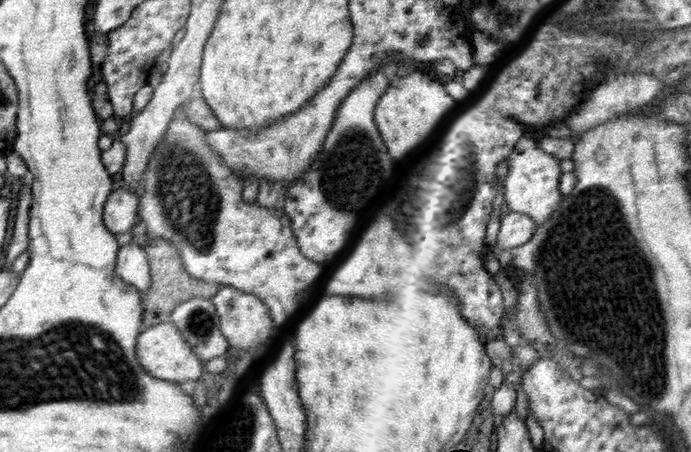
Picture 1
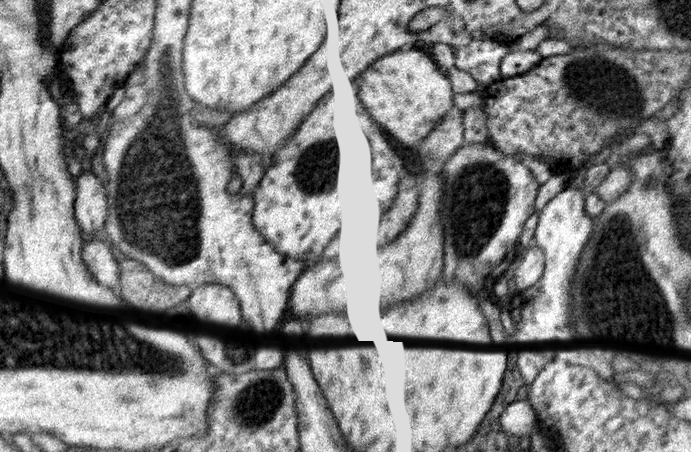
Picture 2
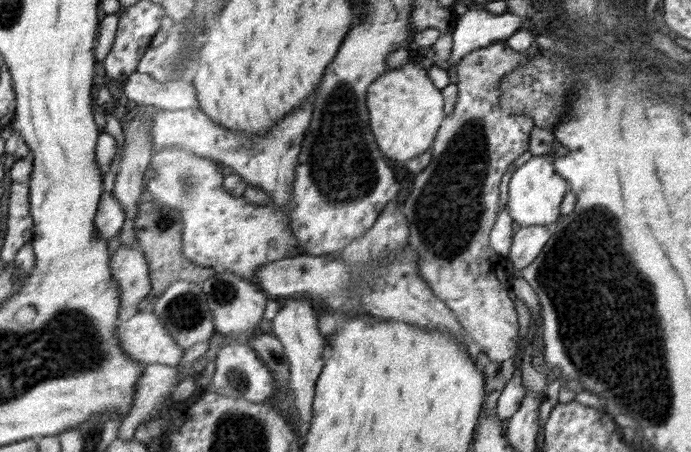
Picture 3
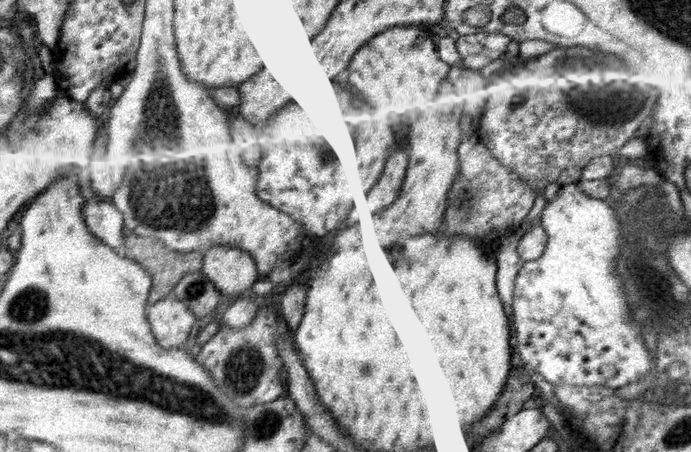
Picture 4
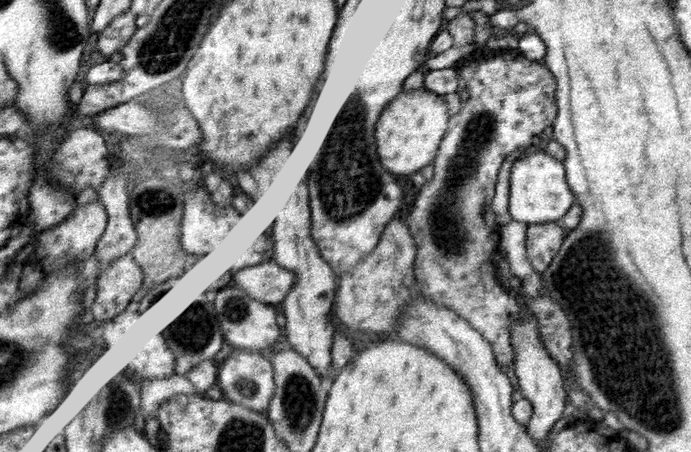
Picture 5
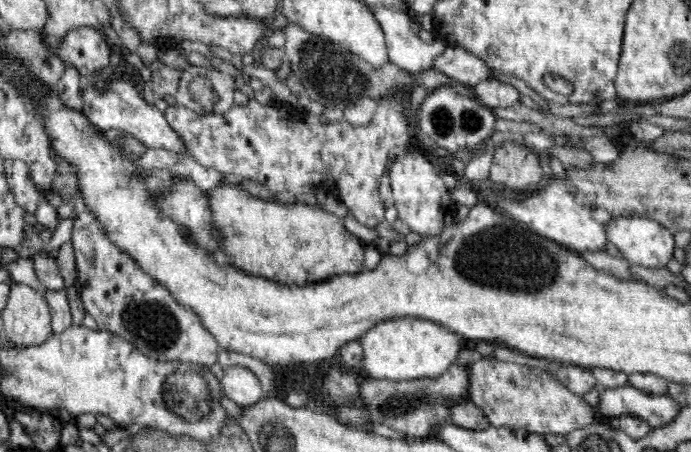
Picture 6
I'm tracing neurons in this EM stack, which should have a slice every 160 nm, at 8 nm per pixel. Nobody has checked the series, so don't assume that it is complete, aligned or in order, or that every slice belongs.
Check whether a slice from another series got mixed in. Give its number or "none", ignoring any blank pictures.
6

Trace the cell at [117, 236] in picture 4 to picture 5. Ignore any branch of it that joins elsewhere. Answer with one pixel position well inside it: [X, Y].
[119, 282]

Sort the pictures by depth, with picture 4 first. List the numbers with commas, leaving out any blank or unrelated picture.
4, 2, 1, 3, 5

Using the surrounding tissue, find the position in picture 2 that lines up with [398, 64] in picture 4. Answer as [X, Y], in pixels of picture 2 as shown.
[398, 77]

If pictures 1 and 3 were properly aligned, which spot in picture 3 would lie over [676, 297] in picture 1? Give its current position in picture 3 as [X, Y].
[684, 315]

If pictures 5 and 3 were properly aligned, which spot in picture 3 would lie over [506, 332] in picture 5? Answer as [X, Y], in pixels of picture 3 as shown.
[495, 323]

